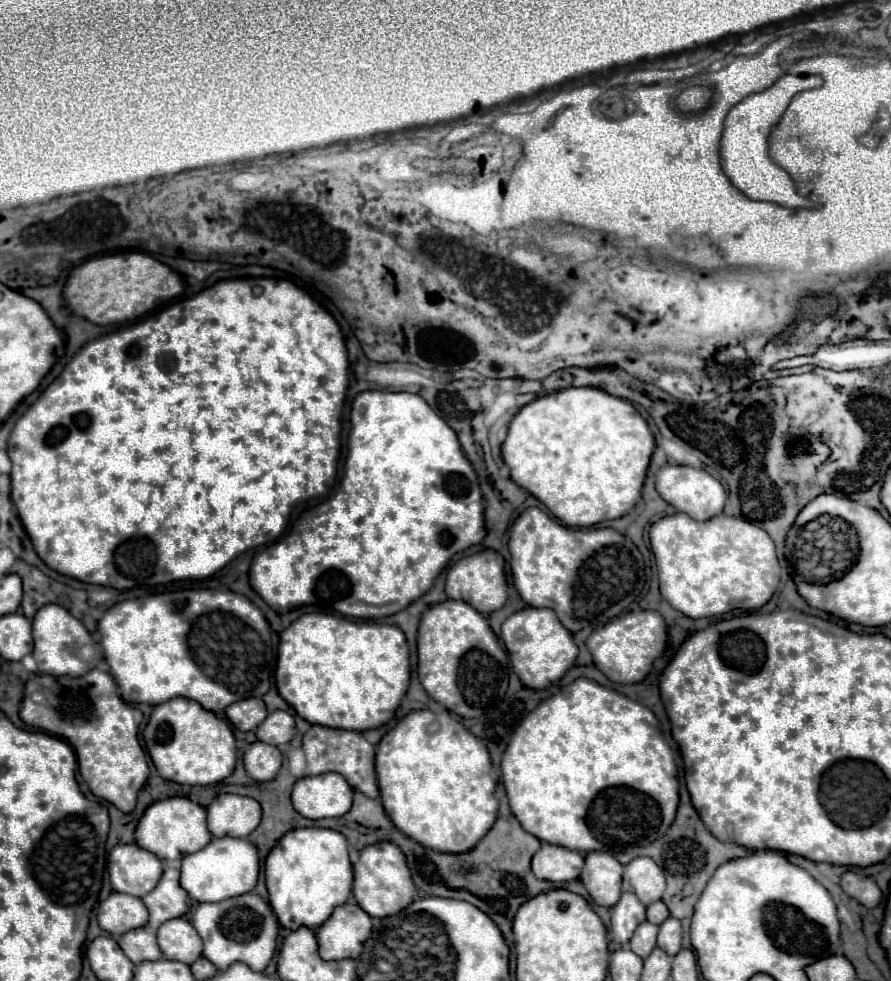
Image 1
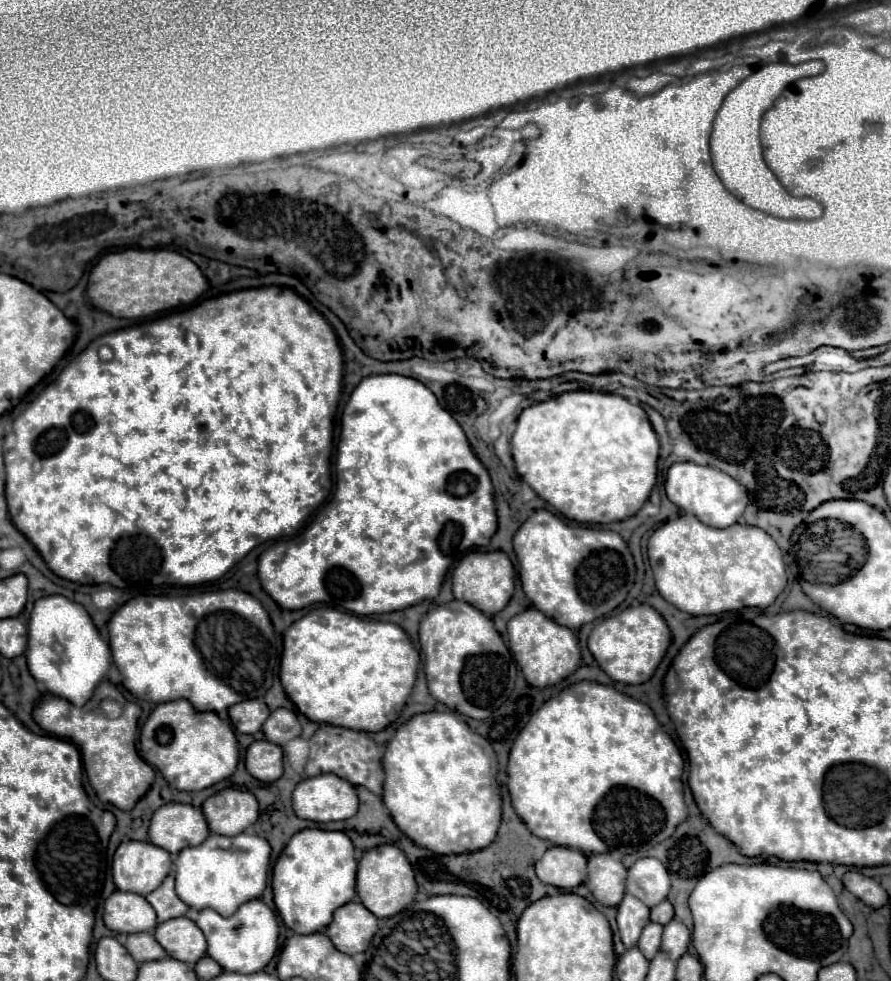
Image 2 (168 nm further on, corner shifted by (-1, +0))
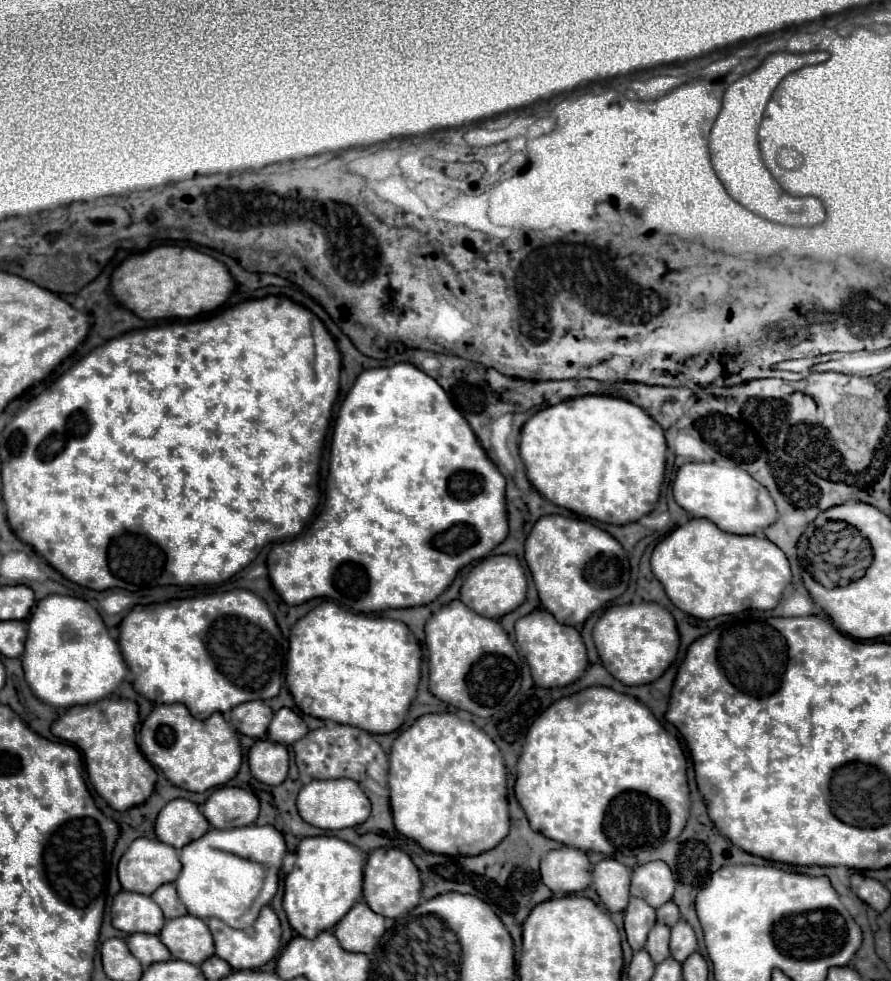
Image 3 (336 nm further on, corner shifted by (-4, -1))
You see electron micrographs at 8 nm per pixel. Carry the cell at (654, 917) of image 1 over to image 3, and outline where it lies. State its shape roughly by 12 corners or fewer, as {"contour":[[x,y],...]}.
{"contour":[[674,902],[658,908],[658,922],[674,926],[680,920],[680,912]]}

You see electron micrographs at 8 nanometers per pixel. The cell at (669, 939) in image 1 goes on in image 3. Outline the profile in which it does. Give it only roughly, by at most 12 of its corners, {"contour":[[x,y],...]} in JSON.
{"contour":[[688,922],[672,928],[672,958],[684,962],[696,952],[696,936]]}

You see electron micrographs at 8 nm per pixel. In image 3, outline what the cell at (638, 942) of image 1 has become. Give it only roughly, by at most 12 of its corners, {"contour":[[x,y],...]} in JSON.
{"contour":[[656,924],[646,952],[660,964],[670,956],[670,928]]}

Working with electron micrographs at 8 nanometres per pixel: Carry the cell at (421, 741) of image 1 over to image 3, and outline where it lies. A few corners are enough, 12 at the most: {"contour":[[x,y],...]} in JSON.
{"contour":[[456,714],[394,740],[396,830],[476,856],[508,834],[504,758]]}

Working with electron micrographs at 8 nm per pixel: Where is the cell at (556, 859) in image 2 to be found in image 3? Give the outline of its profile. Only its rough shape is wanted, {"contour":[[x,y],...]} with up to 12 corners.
{"contour":[[562,846],[542,858],[552,892],[590,886],[586,852]]}

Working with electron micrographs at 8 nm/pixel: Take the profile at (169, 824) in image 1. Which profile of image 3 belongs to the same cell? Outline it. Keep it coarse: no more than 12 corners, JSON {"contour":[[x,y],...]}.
{"contour":[[184,798],[156,818],[156,838],[180,850],[210,830],[200,808]]}

